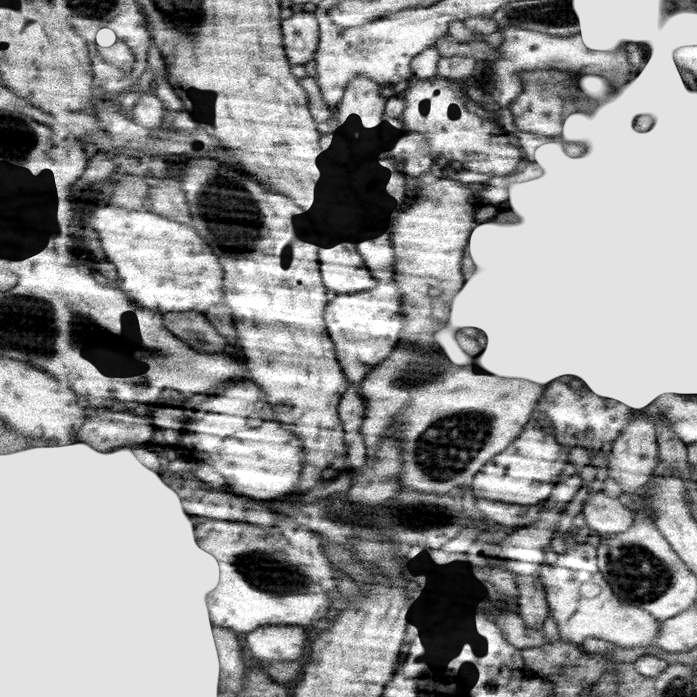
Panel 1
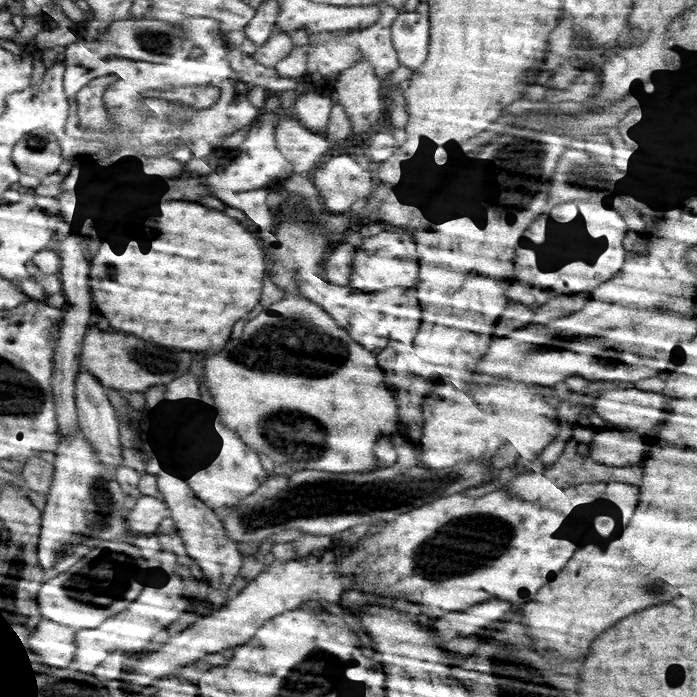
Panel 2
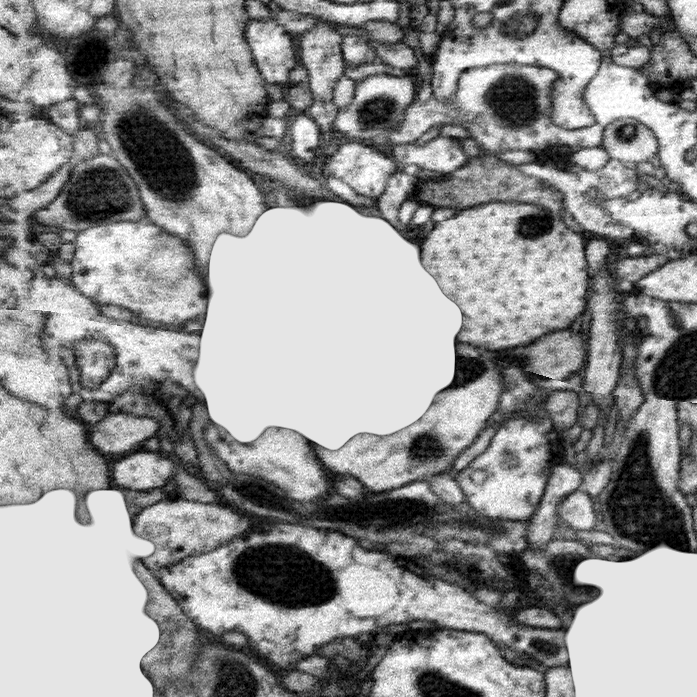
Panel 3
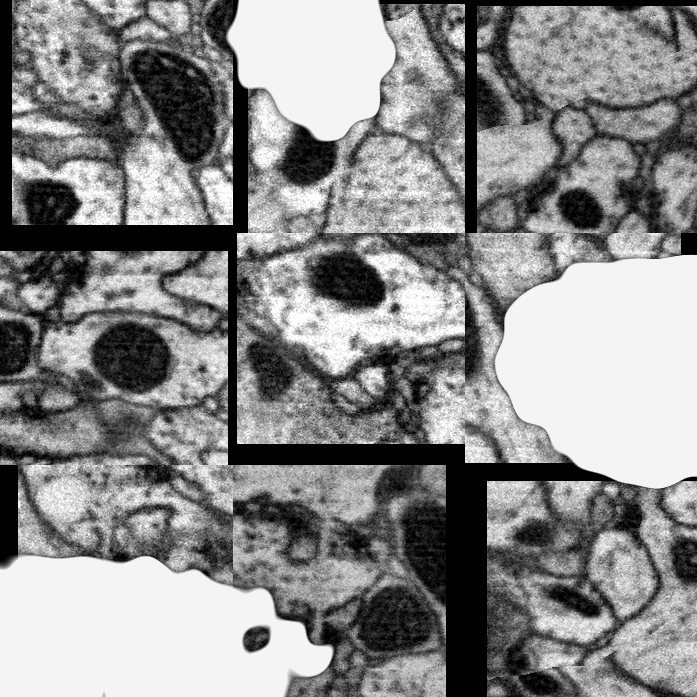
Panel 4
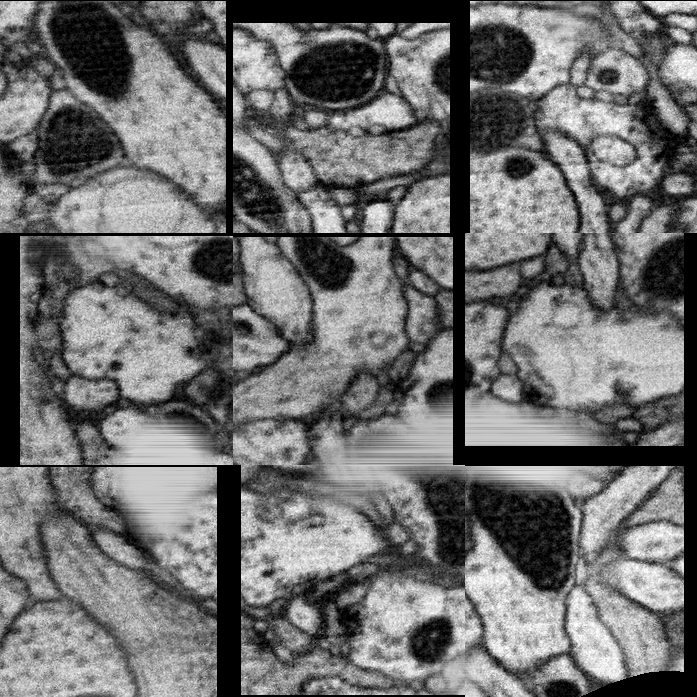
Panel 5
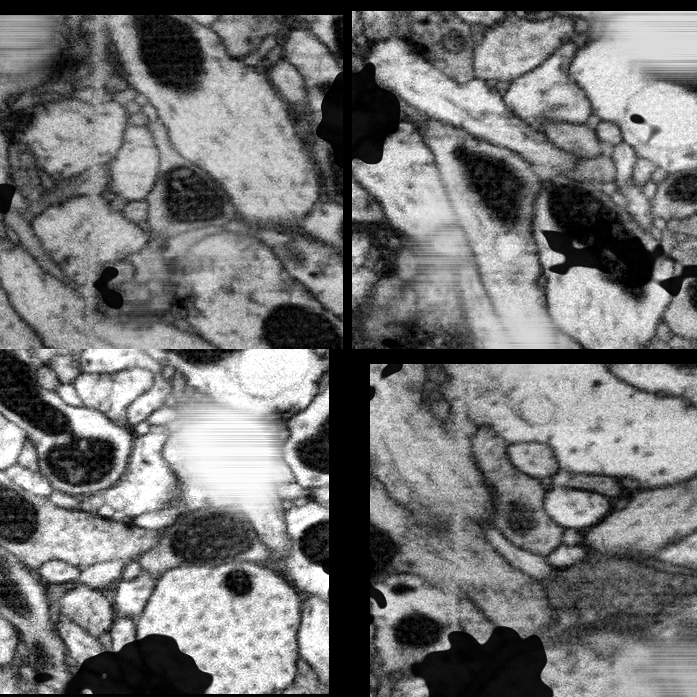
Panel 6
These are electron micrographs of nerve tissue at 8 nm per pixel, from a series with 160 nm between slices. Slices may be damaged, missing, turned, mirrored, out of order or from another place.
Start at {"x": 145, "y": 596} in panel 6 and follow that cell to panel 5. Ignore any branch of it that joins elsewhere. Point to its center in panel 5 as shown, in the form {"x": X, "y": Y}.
{"x": 378, "y": 216}

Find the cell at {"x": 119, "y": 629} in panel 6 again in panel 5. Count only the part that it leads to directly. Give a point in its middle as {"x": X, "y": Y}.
{"x": 356, "y": 292}

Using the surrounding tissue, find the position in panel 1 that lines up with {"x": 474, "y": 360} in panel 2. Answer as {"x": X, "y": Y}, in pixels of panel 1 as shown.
{"x": 274, "y": 368}

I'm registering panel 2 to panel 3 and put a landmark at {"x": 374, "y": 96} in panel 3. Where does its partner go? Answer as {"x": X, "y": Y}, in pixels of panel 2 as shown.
{"x": 309, "y": 106}

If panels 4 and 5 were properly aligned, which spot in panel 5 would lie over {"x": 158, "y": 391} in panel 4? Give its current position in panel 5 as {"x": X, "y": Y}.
{"x": 524, "y": 80}

